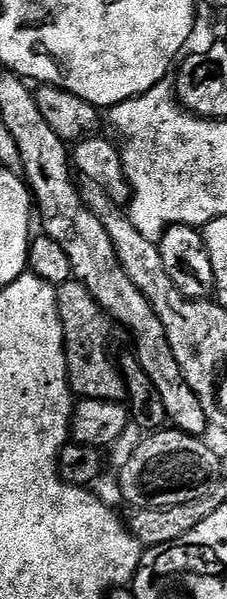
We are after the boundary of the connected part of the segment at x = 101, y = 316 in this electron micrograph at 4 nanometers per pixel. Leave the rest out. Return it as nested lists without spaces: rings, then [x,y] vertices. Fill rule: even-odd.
[[[72,277],[56,286],[57,313],[63,326],[63,344],[67,358],[67,380],[79,399],[100,399],[114,403],[127,399],[127,380],[113,360],[107,356],[107,342],[111,339],[113,320],[89,289]]]

